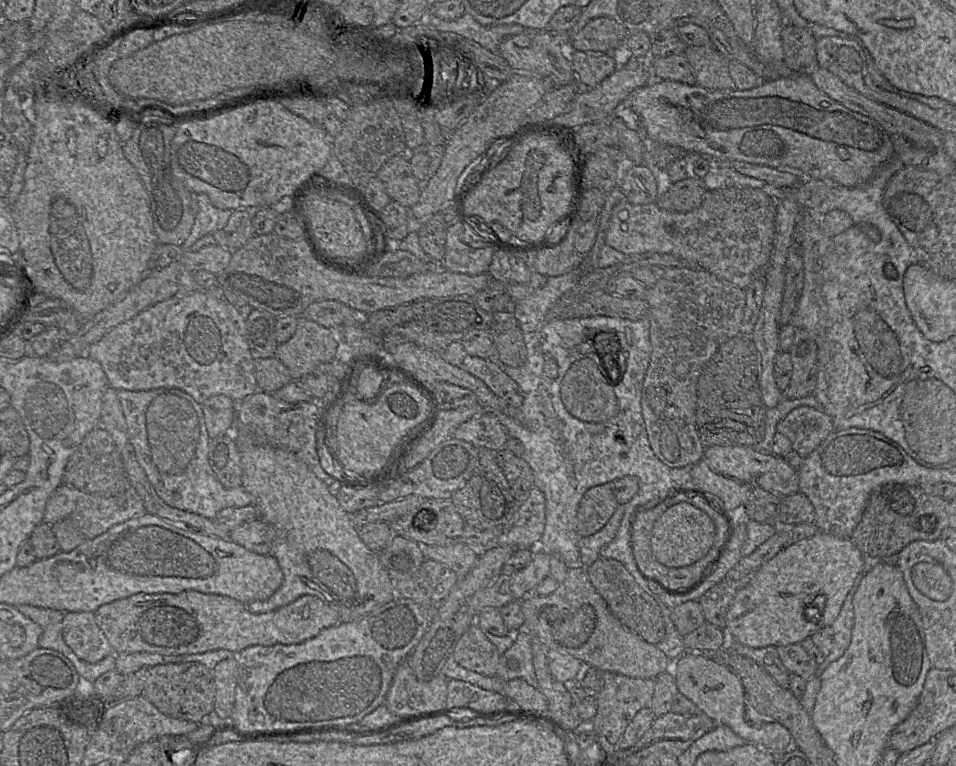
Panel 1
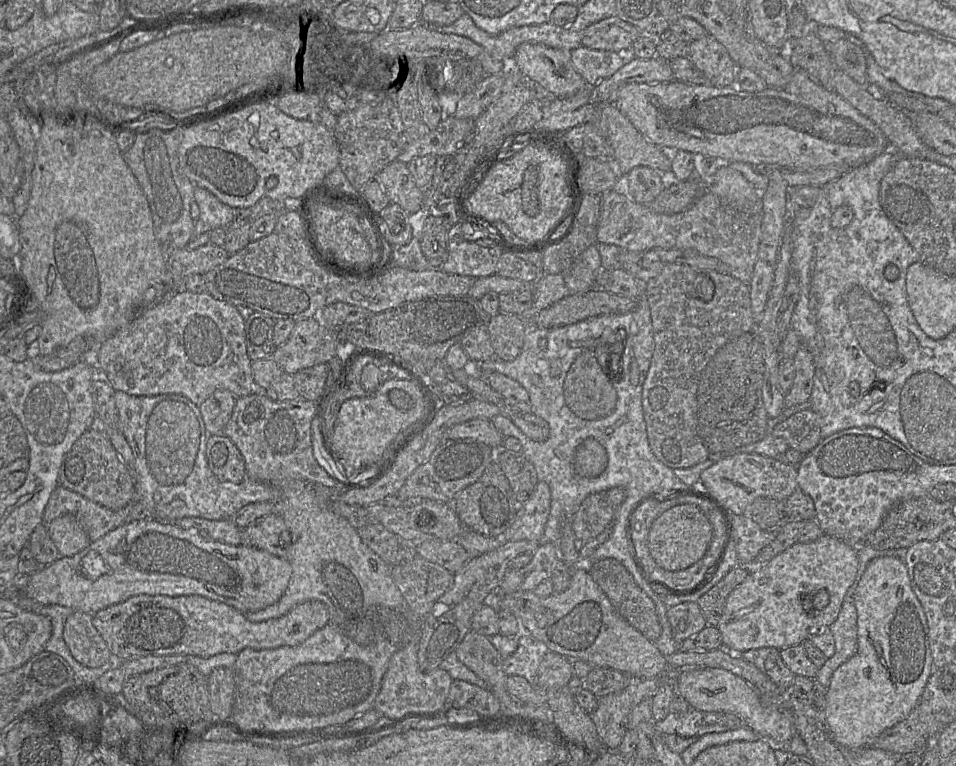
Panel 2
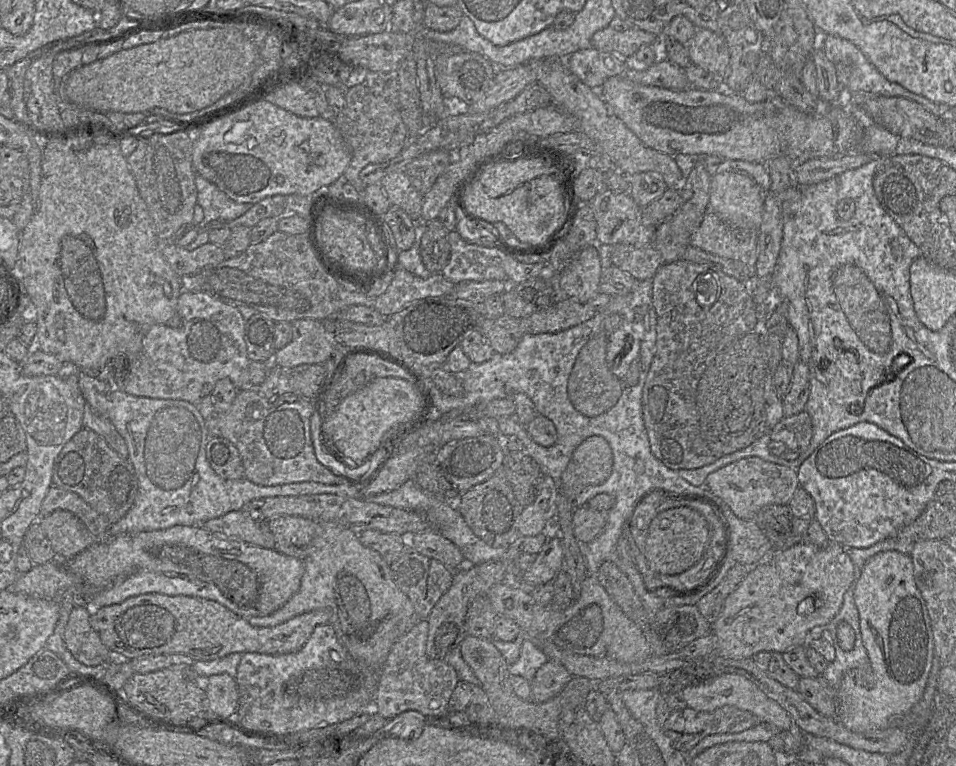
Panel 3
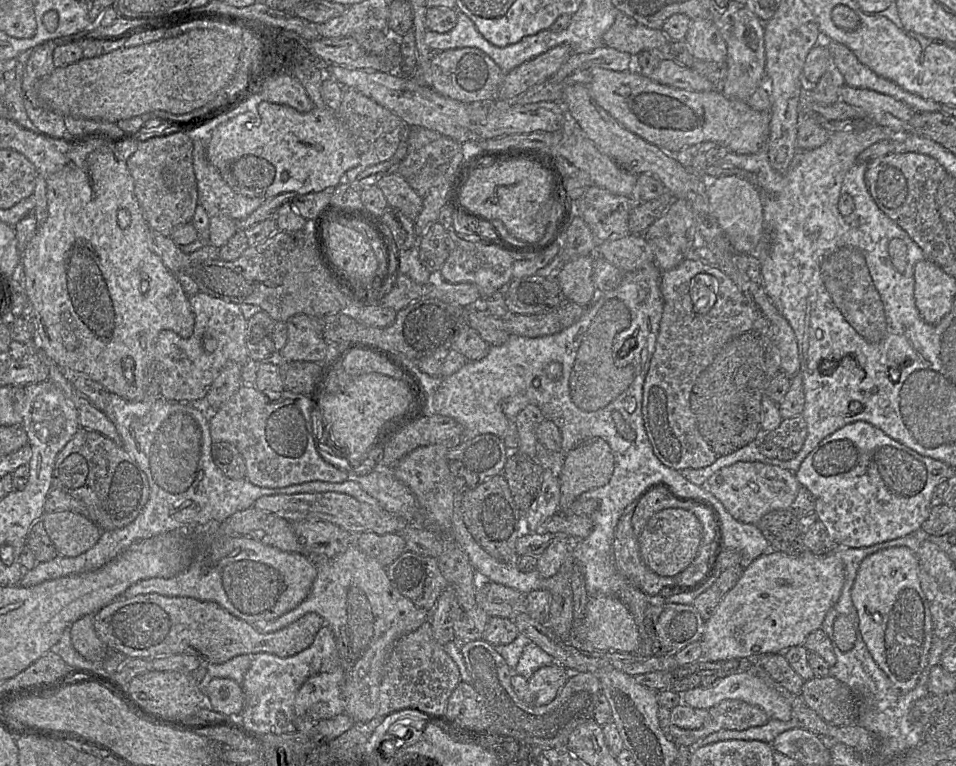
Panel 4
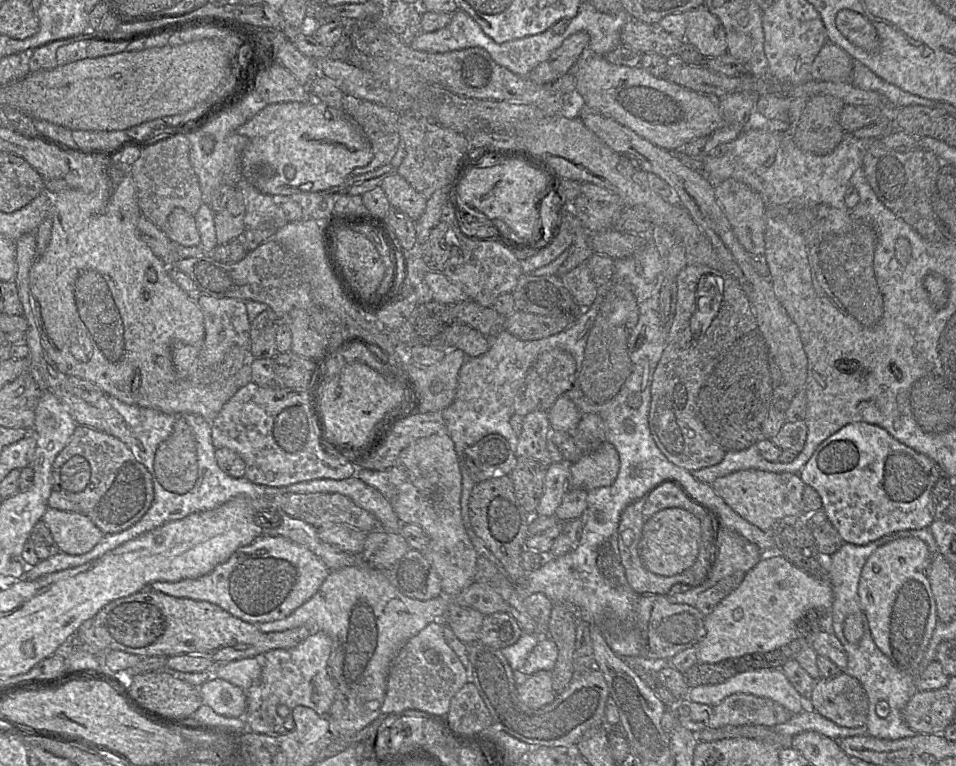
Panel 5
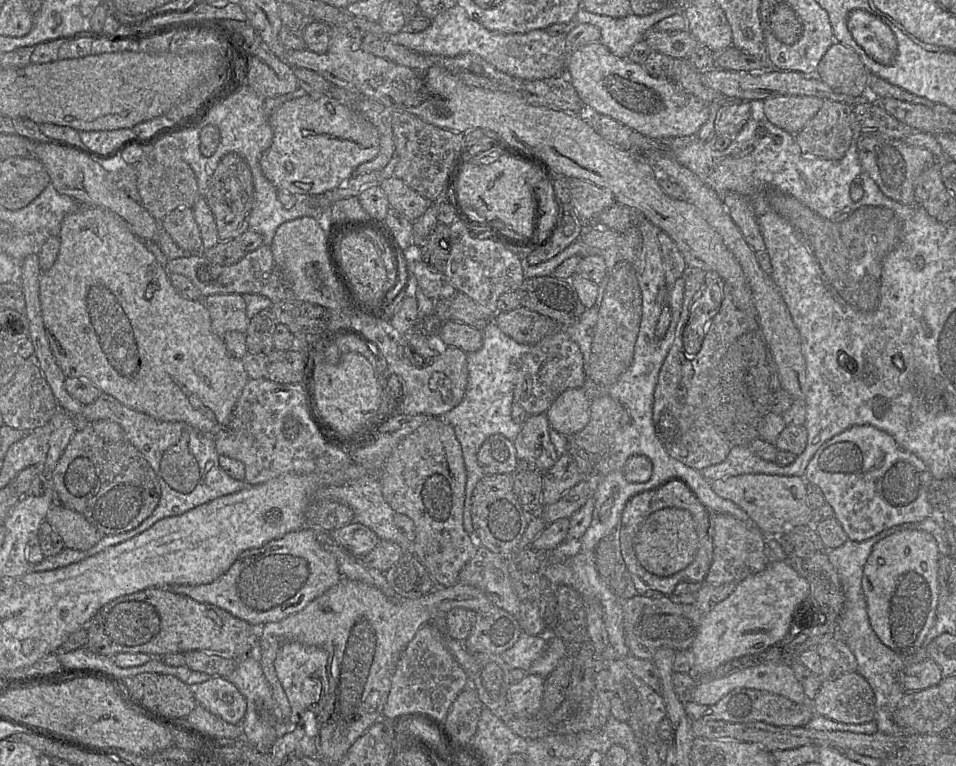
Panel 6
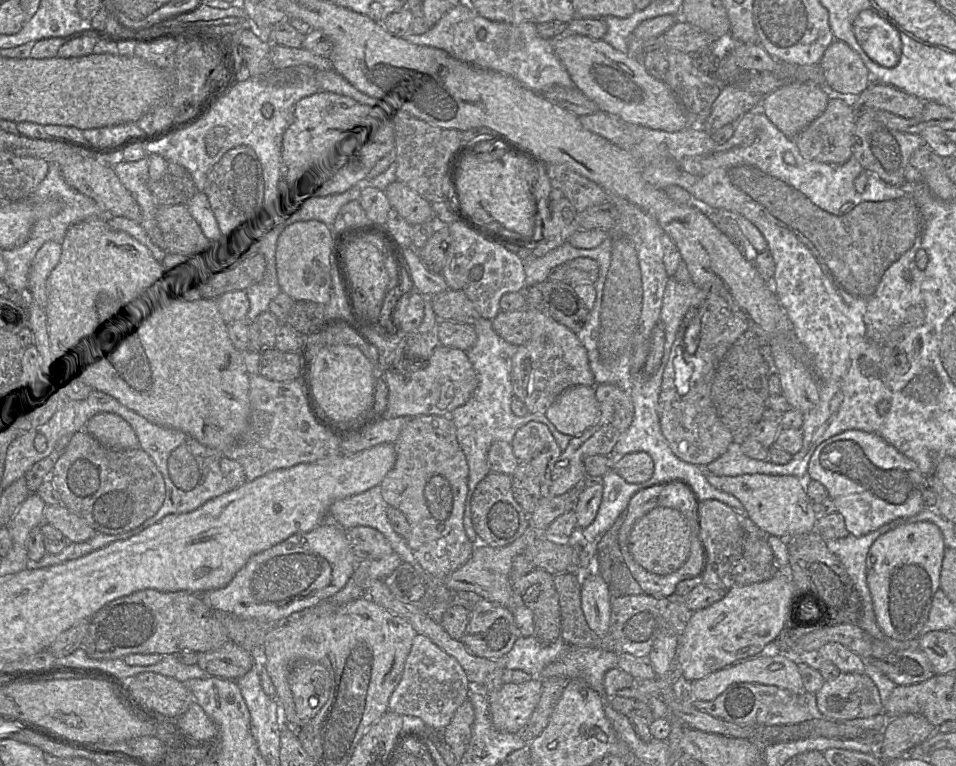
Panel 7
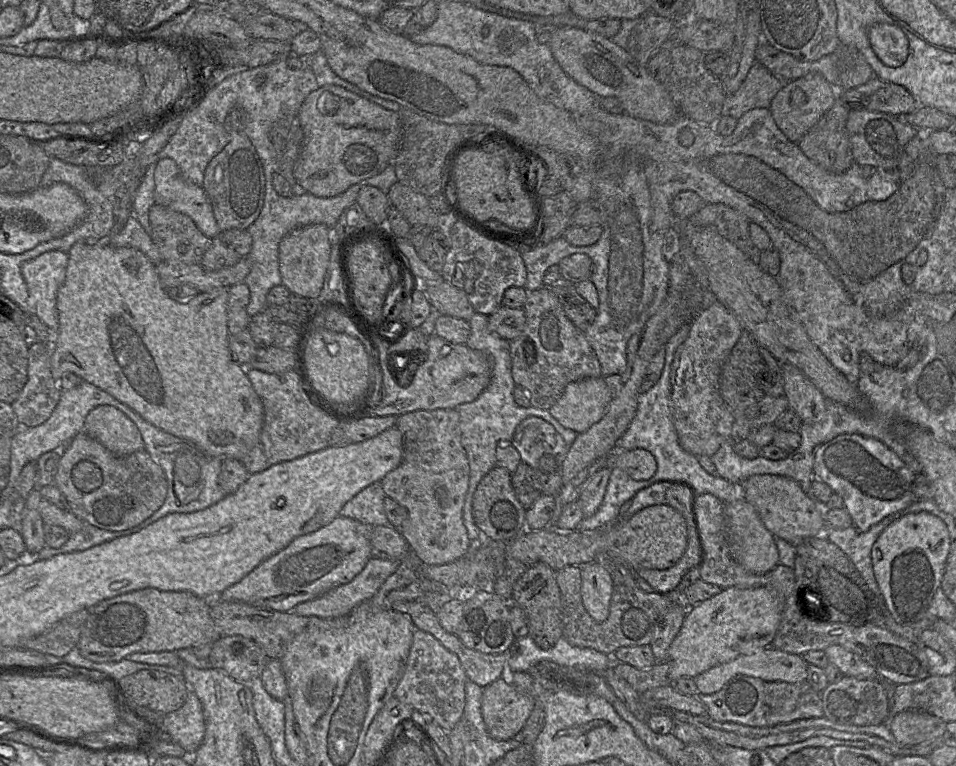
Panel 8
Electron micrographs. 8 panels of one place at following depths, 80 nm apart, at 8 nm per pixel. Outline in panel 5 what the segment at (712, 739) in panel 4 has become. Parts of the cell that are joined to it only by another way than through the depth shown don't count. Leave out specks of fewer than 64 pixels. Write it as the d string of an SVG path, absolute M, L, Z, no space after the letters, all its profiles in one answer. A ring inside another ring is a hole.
M808 706L802 712L794 714L787 722L770 728L778 734L789 736L795 736L805 731L814 731L830 739L867 735L865 726L855 728L839 726Z

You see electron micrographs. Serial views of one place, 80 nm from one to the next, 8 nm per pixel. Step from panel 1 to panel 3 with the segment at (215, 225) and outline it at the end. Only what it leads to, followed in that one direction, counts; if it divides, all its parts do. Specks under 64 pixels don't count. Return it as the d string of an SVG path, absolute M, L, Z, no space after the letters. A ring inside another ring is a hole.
M195 174L197 203L204 212L200 229L212 229L215 223L227 223L248 211L253 204L238 203L229 198L215 184Z

